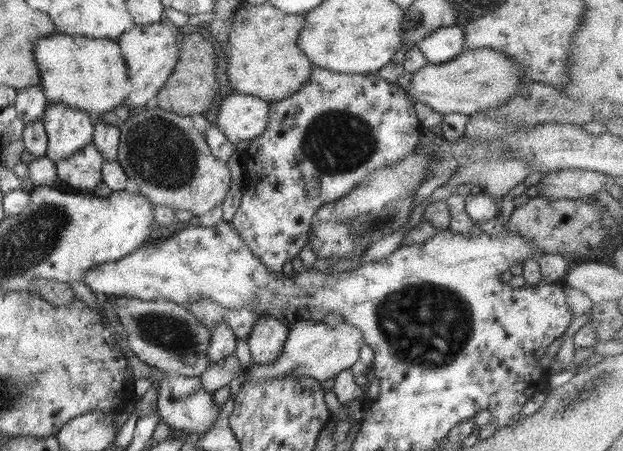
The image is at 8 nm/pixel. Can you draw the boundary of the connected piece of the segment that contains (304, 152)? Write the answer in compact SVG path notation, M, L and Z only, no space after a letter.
M314 67L311 70L310 79L302 85L302 88L299 88L294 94L282 100L271 101L266 130L264 130L262 136L252 140L248 150L240 152L240 160L246 167L244 178L246 188L240 208L236 212L233 221L229 223L233 225L233 229L242 237L246 246L269 268L270 272L276 272L276 274L284 276L282 266L293 259L306 246L308 232L314 216L320 214L324 208L340 200L343 196L346 196L346 193L356 188L362 180L366 180L366 176L370 176L374 170L386 168L386 166L394 166L400 160L404 160L408 154L412 154L418 148L422 127L415 115L413 101L407 95L404 87L400 87L398 83L384 80L377 72L340 74L339 72L330 72L325 68Z

